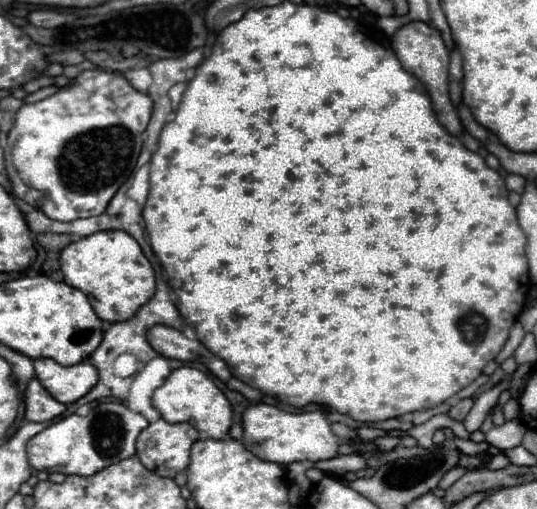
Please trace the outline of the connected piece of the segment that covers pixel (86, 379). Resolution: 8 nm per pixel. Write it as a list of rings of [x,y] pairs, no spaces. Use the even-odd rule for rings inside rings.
[[[35,359],[33,365],[43,387],[53,395],[53,399],[65,405],[87,395],[87,391],[97,383],[97,371],[91,367],[89,359],[71,367],[63,367],[53,359]]]

